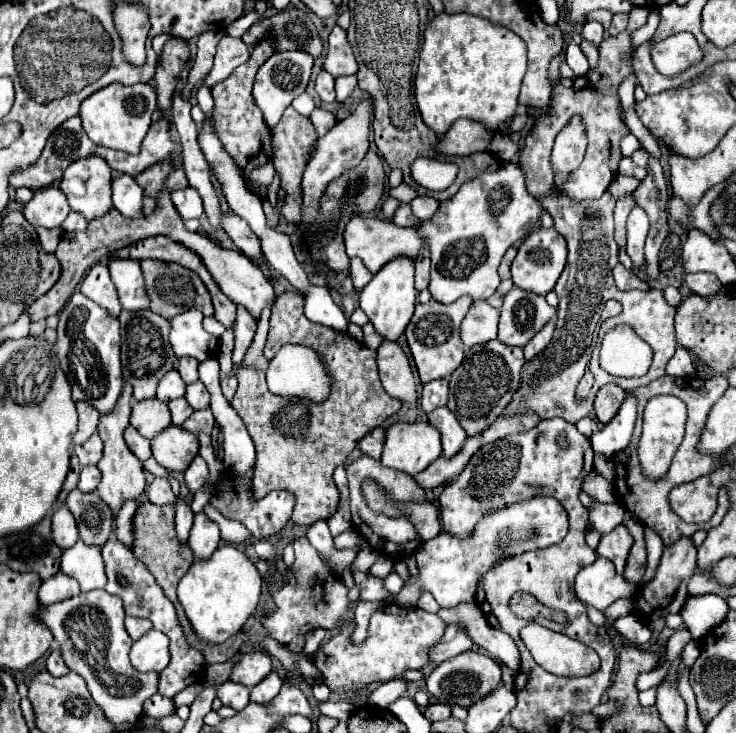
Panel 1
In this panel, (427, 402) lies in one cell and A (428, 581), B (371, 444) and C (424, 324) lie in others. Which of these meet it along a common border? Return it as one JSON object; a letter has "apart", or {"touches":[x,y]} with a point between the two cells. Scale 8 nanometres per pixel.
{"A":"apart","B":"apart","C":{"touches":[436,378]}}

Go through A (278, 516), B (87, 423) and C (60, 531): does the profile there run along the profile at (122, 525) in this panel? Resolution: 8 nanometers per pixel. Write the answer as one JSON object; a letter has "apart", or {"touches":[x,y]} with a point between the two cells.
{"A":"apart","B":"apart","C":"apart"}

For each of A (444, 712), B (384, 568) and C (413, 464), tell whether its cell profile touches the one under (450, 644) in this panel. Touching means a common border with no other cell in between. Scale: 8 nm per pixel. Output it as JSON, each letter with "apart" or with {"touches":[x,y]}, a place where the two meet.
{"A":"apart","B":"apart","C":"apart"}

